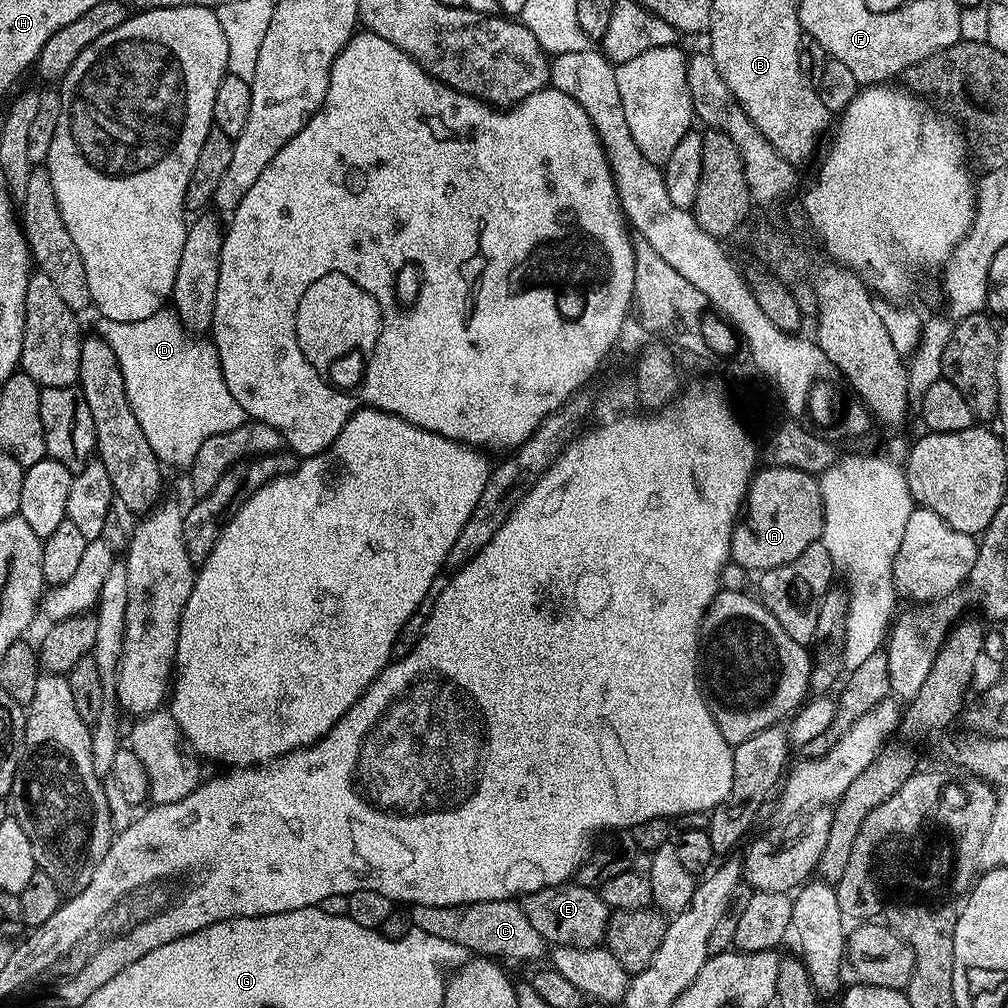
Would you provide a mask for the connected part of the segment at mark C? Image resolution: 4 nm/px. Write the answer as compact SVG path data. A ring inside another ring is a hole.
M515 899L511 900L487 900L477 904L455 904L454 906L426 906L425 904L411 905L412 928L422 930L422 934L434 934L434 938L446 938L446 942L454 942L462 946L469 954L475 954L480 958L495 958L504 960L536 960L546 952L546 942L534 926L530 926L530 918L526 918L523 907Z

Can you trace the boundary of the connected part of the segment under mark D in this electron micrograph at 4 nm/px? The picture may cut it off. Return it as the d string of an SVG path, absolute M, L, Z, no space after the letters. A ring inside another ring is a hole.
M161 310L142 322L101 319L99 323L99 336L118 358L130 410L134 410L134 418L138 418L138 426L142 426L142 434L161 465L186 470L206 438L226 434L245 423L242 406L234 402L234 394L226 386L211 339L189 335L175 311Z

